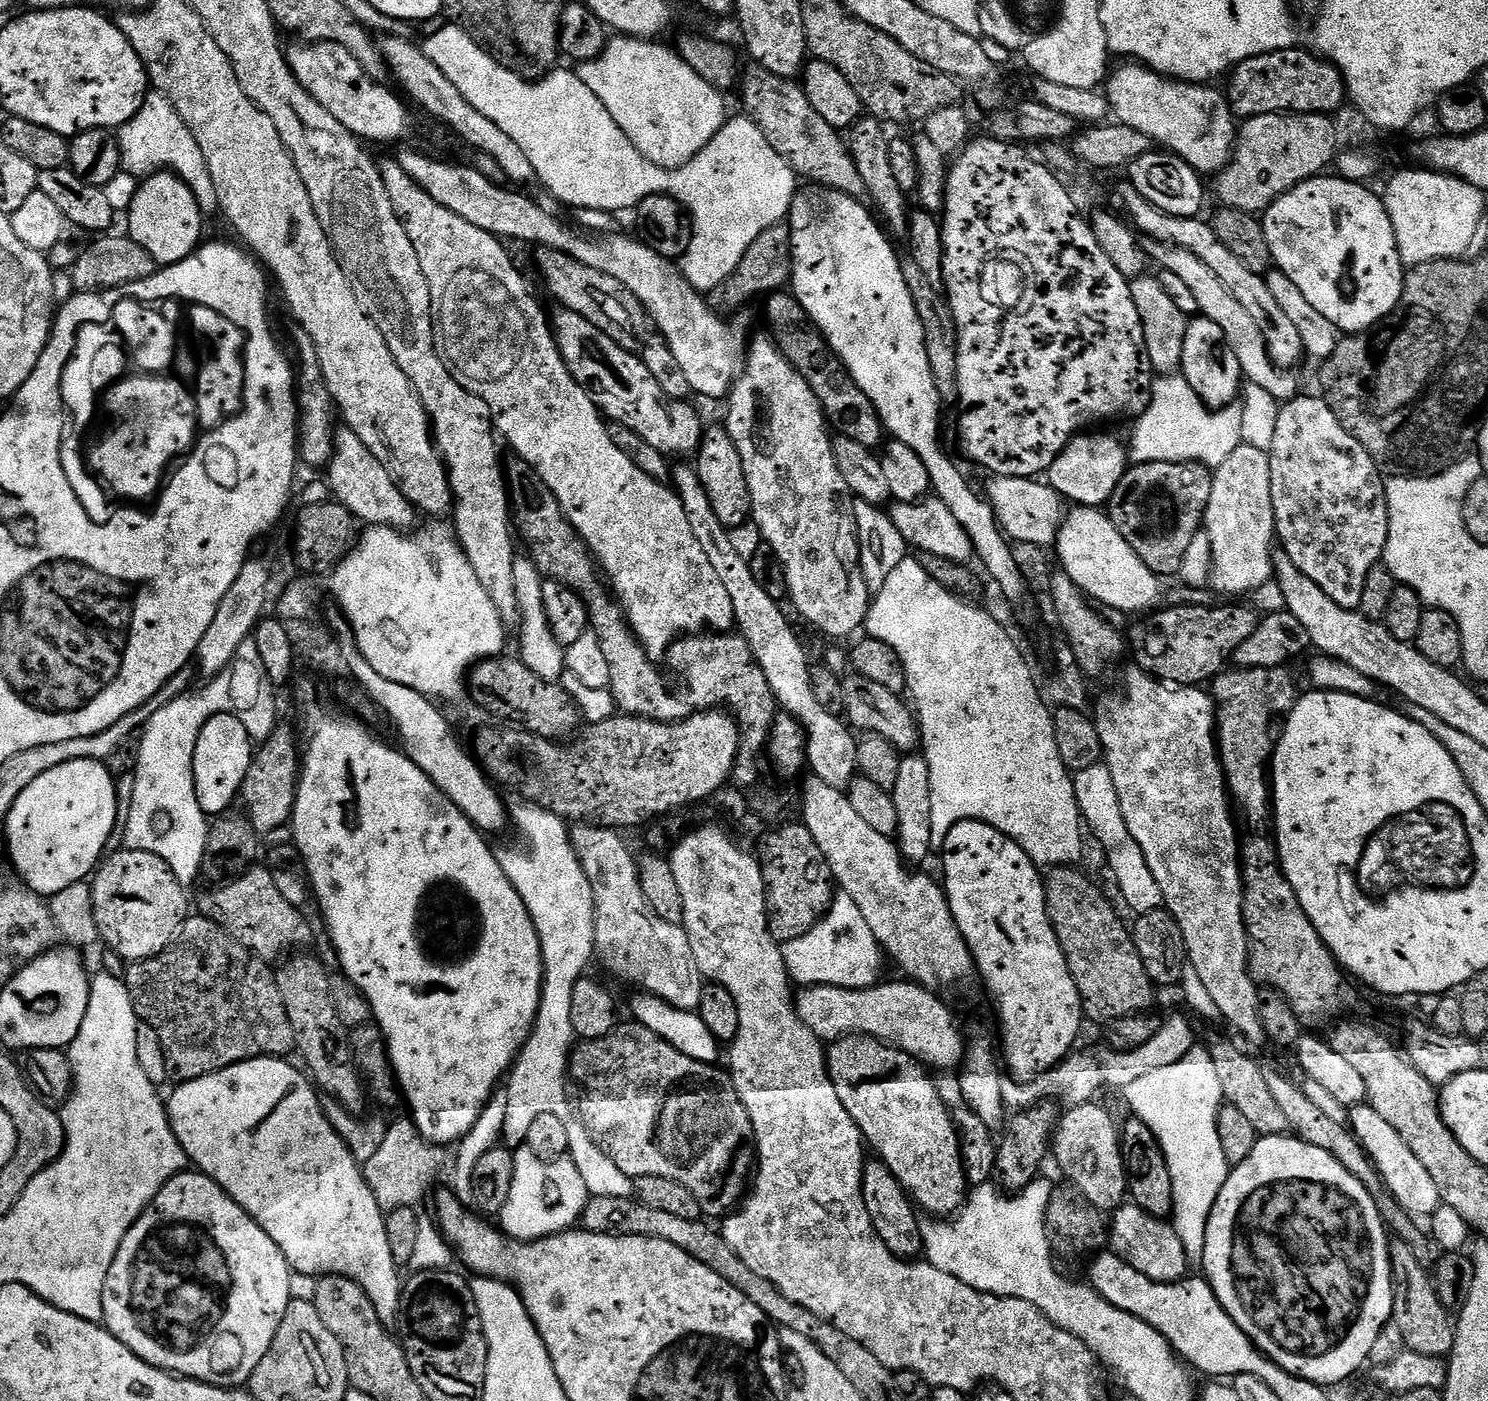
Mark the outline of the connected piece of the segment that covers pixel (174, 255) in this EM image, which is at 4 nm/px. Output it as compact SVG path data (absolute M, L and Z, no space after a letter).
M156 172L139 181L126 219L126 235L152 255L160 266L182 262L196 251L202 243L200 235L203 234L206 223L206 217L198 206L198 198L194 198L190 186L186 186L186 182L182 182L182 178L172 172Z

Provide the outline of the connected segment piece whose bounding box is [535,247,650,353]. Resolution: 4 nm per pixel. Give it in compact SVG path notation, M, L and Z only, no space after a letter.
M537 247L536 268L542 279L548 283L548 292L556 299L555 303L562 308L574 310L574 314L582 314L586 322L598 326L602 334L614 338L618 346L639 353L650 339L650 321L643 306L618 282L618 278L610 278L610 274L602 274L602 270L594 270L590 266L582 266L570 254L553 248Z

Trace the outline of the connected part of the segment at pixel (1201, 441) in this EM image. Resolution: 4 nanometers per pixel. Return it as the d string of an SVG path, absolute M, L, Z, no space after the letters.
M1160 374L1152 382L1152 400L1148 404L1148 409L1141 412L1135 421L1136 433L1130 440L1130 460L1132 464L1145 464L1153 460L1154 462L1174 462L1183 464L1193 459L1192 451L1196 451L1197 457L1204 458L1207 452L1216 452L1220 444L1228 444L1222 450L1224 456L1234 454L1238 450L1242 441L1242 414L1240 406L1229 406L1219 410L1208 408L1198 394L1188 385L1188 381L1180 374Z

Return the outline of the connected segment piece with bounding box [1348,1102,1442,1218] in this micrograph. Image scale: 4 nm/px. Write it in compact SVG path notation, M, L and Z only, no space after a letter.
M1367 1102L1355 1105L1349 1111L1348 1124L1352 1135L1364 1148L1364 1153L1383 1176L1387 1191L1392 1191L1393 1198L1412 1216L1432 1217L1442 1203L1438 1186L1434 1186L1434 1178L1430 1178L1426 1166L1414 1158L1414 1150L1410 1150L1402 1134L1398 1134L1398 1130L1394 1130L1394 1126L1390 1126L1390 1122L1386 1122L1386 1118L1382 1118L1382 1114L1378 1114L1378 1110L1374 1110Z

